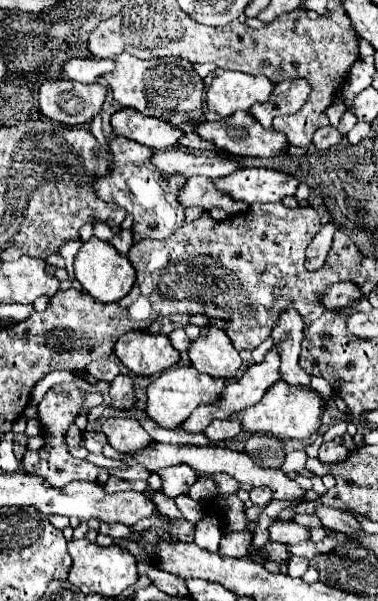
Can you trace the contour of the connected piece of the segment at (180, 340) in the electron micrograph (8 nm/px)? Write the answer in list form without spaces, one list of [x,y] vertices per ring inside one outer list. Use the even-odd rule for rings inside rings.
[[[176,329],[176,331],[172,331],[168,337],[170,337],[174,349],[178,349],[178,351],[186,351],[188,345],[190,345],[190,339],[188,339],[188,335],[184,333],[184,329]]]

